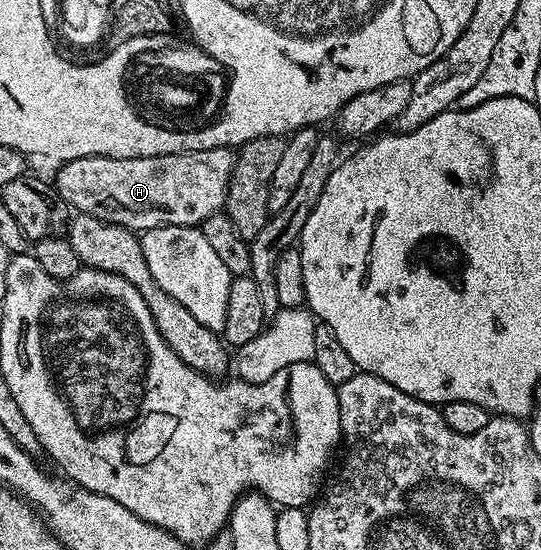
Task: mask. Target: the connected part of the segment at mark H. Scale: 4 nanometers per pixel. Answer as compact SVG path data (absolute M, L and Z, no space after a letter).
M231 148L207 149L206 151L190 151L174 155L158 155L157 157L79 157L73 161L65 161L59 166L54 180L54 188L69 210L76 213L89 213L121 225L133 231L145 231L159 225L203 226L210 215L221 212L224 208L226 191L230 183L232 168L236 162L236 153Z

